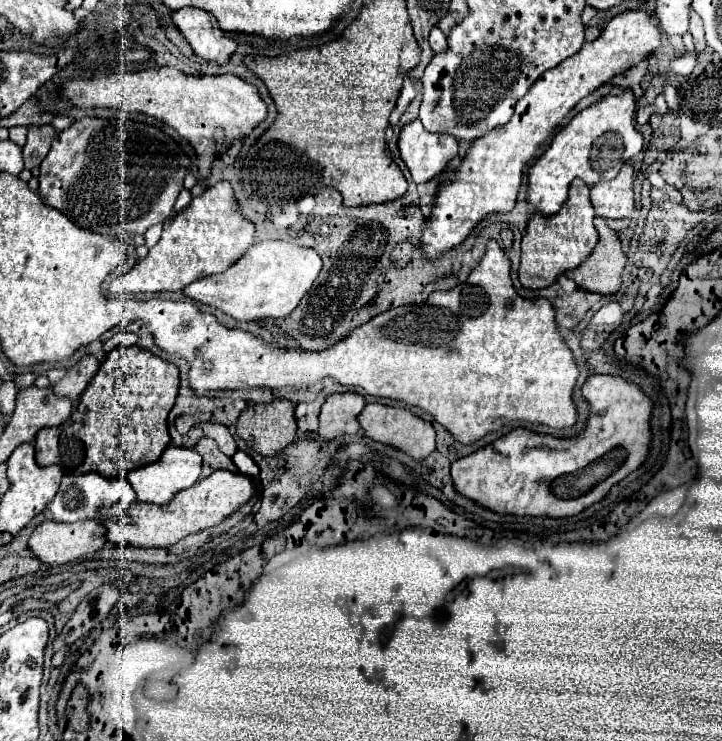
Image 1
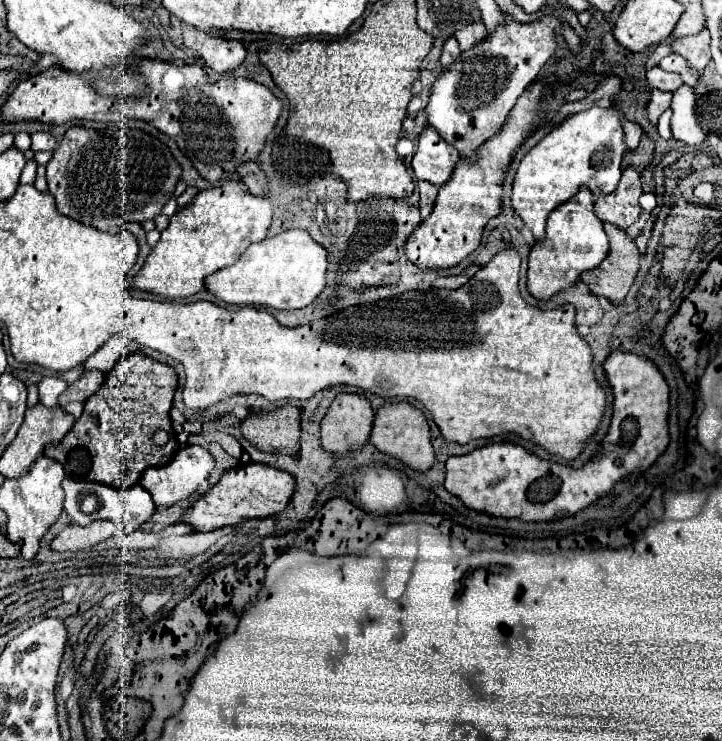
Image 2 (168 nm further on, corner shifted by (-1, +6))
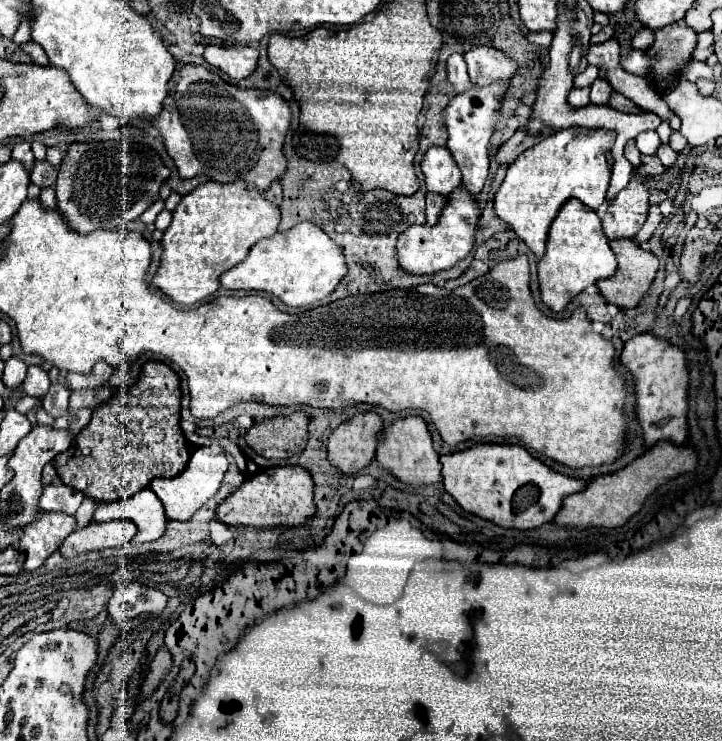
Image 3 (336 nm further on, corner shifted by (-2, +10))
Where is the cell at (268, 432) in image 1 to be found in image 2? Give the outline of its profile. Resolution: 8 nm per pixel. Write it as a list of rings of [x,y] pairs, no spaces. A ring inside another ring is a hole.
[[[285,404],[271,412],[253,412],[241,422],[241,434],[263,452],[297,454],[299,408]]]

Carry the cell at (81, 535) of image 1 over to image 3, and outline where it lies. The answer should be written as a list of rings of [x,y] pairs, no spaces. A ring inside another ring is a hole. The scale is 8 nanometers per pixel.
[[[110,520],[110,522],[98,522],[98,524],[92,522],[86,528],[72,532],[72,536],[64,540],[60,554],[66,560],[72,560],[84,552],[94,552],[94,550],[100,552],[106,548],[126,546],[132,542],[136,532],[138,528],[130,520]]]

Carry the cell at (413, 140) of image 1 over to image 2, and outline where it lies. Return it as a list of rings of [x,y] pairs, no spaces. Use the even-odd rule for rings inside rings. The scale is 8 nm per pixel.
[[[425,126],[417,138],[417,152],[411,160],[411,166],[419,180],[441,186],[449,180],[459,158],[461,156],[453,144],[443,140],[435,128]]]

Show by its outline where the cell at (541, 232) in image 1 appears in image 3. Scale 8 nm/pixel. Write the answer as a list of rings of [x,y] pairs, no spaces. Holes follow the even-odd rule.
[[[576,198],[568,200],[550,226],[546,254],[538,262],[538,280],[544,304],[554,312],[562,312],[570,304],[570,300],[576,294],[584,292],[590,284],[612,278],[616,268],[618,262],[614,252],[610,250],[608,238],[602,232],[598,214]]]

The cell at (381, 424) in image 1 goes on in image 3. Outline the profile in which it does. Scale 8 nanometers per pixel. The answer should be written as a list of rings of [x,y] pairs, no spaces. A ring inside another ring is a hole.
[[[420,416],[400,418],[390,428],[384,428],[376,450],[376,462],[380,464],[380,468],[388,470],[394,478],[410,486],[430,486],[442,482],[442,474],[440,474],[442,466],[432,446],[432,438],[426,428],[426,422]]]

